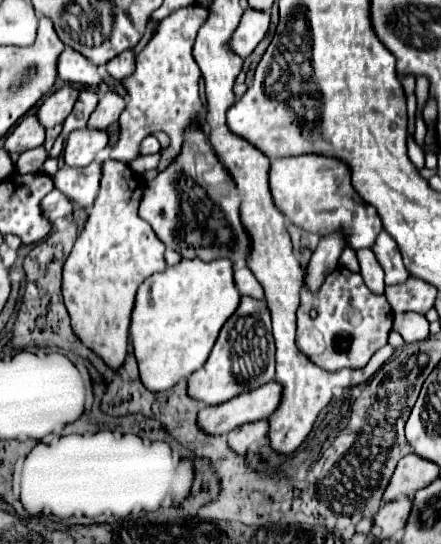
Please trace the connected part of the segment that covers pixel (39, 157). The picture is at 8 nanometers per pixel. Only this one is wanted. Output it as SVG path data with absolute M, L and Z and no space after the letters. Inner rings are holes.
M40 146L40 148L34 148L34 150L26 150L24 154L20 154L20 158L18 158L18 162L16 162L16 170L18 172L38 172L40 168L42 168L42 164L46 162L46 158L48 158L48 152L46 152L46 148L44 146Z

